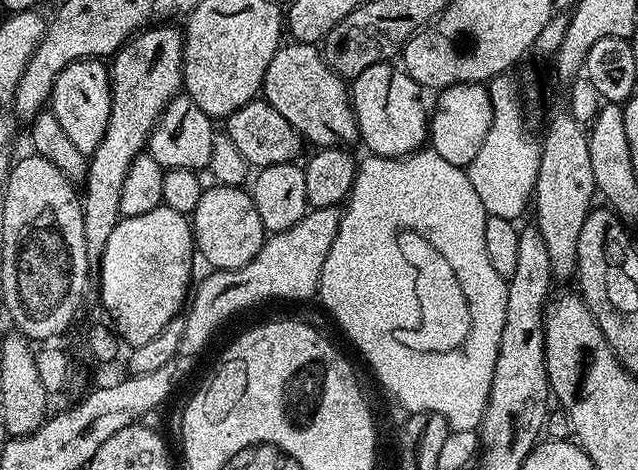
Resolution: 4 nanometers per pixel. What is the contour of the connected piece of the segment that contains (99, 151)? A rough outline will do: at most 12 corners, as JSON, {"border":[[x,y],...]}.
{"border":[[137,33],[110,63],[110,119],[82,182],[88,289],[132,160],[184,84],[184,34]]}

